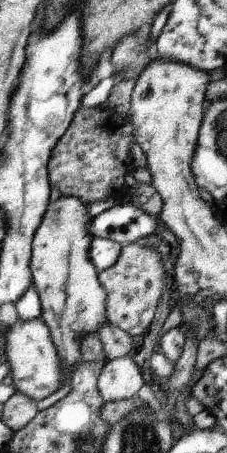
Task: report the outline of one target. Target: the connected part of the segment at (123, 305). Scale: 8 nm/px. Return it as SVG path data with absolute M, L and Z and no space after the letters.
M137 242L124 245L117 263L97 275L107 296L105 319L108 323L130 336L142 334L154 319L166 283L166 269L160 253Z

